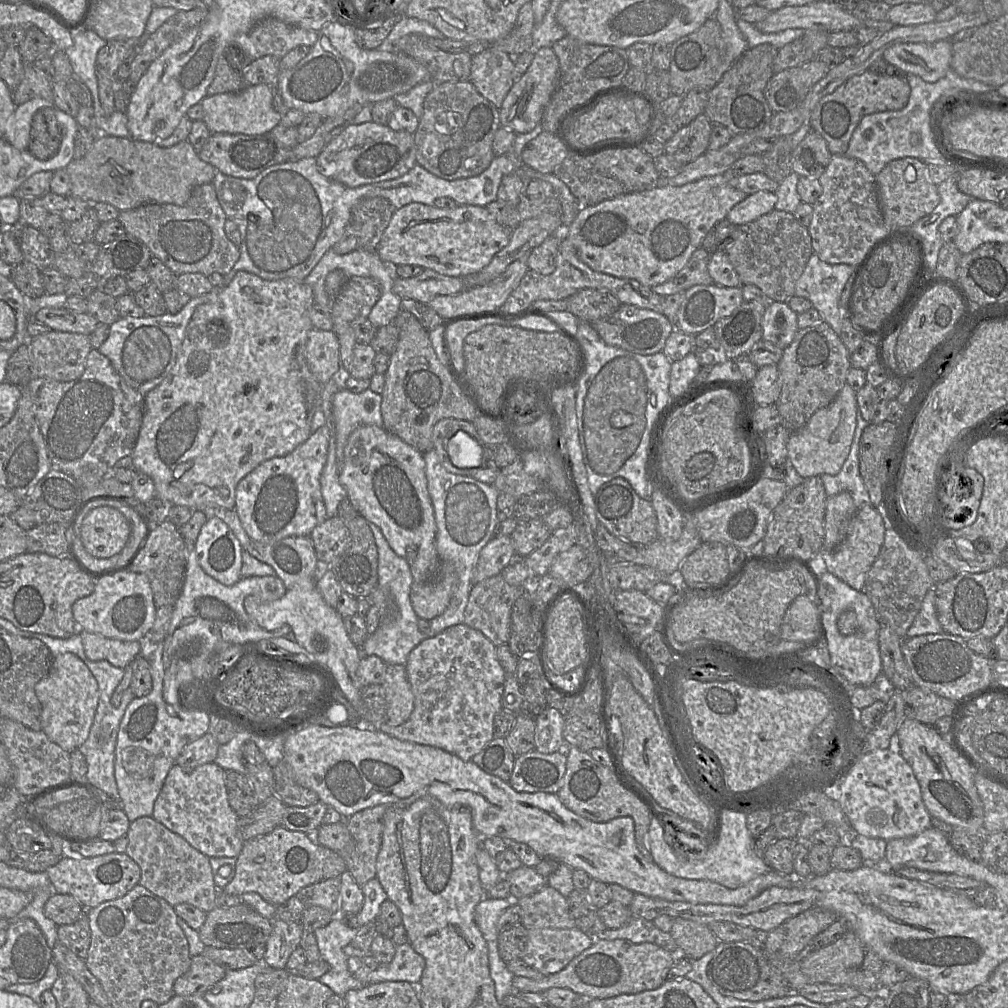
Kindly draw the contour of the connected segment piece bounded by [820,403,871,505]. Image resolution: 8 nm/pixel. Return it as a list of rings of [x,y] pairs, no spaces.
[[[857,403],[857,411],[856,411],[856,421],[857,421],[857,424],[856,424],[853,441],[850,447],[850,452],[840,472],[837,475],[823,474],[820,477],[823,482],[827,497],[832,497],[841,492],[849,492],[857,505],[871,504],[868,491],[865,487],[865,484],[863,482],[863,479],[861,477],[860,470],[859,470],[859,443],[860,443],[861,435],[863,430],[871,422],[867,422],[863,419],[861,412],[858,408],[858,403]]]

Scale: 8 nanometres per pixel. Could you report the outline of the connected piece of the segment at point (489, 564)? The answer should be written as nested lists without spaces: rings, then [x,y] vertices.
[[[494,536],[491,538],[480,551],[473,583],[500,574],[513,559],[515,553],[511,536]]]

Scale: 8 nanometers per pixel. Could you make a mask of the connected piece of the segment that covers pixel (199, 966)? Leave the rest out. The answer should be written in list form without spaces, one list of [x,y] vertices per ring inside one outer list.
[[[199,954],[191,958],[187,972],[178,977],[174,983],[174,995],[200,995],[225,977],[227,969]]]

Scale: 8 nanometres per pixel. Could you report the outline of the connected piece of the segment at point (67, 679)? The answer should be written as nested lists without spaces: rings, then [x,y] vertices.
[[[75,654],[53,658],[50,672],[37,683],[36,696],[41,704],[41,731],[50,741],[71,753],[88,738],[98,706],[98,683],[84,662]]]

